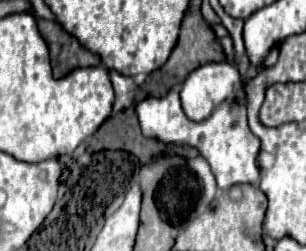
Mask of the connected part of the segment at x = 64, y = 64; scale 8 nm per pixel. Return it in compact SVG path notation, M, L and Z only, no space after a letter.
M38 21L40 35L46 39L50 49L50 61L54 77L64 77L76 67L100 65L100 57L86 51L72 35L68 35L56 21Z

